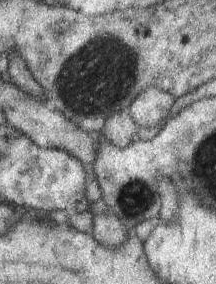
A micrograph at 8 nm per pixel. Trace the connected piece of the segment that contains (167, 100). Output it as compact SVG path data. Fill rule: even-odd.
M159 88L143 90L128 109L137 128L165 125L176 97Z

